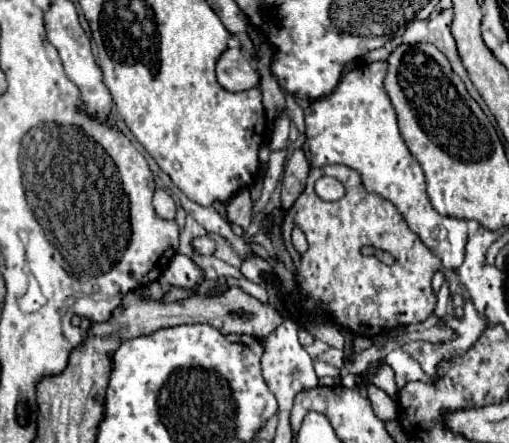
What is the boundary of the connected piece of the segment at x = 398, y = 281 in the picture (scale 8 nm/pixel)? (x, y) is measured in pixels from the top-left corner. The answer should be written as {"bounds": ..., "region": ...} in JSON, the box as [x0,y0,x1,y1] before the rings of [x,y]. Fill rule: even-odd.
{"bounds":[283,164,441,338],"region":[[[337,164],[311,170],[305,190],[291,210],[287,210],[283,242],[295,262],[293,280],[299,290],[299,300],[287,314],[293,316],[297,324],[329,316],[343,328],[373,338],[387,334],[395,326],[419,324],[427,320],[437,306],[431,278],[441,268],[441,260],[425,248],[415,232],[409,230],[403,216],[389,200],[361,190],[361,178],[349,166]],[[323,174],[335,176],[345,184],[347,194],[341,200],[325,202],[315,194],[315,180]],[[295,224],[301,226],[307,236],[309,248],[305,254],[297,254],[295,248],[291,248],[291,228]],[[363,246],[389,252],[395,258],[395,264],[385,266],[375,256],[361,254]]]}

